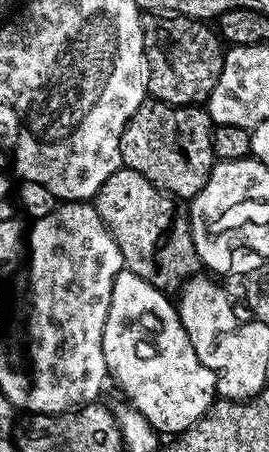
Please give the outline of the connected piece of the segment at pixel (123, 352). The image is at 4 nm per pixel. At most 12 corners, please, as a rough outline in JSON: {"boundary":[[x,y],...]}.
{"boundary":[[123,269],[102,356],[161,435],[218,395],[165,291]]}

